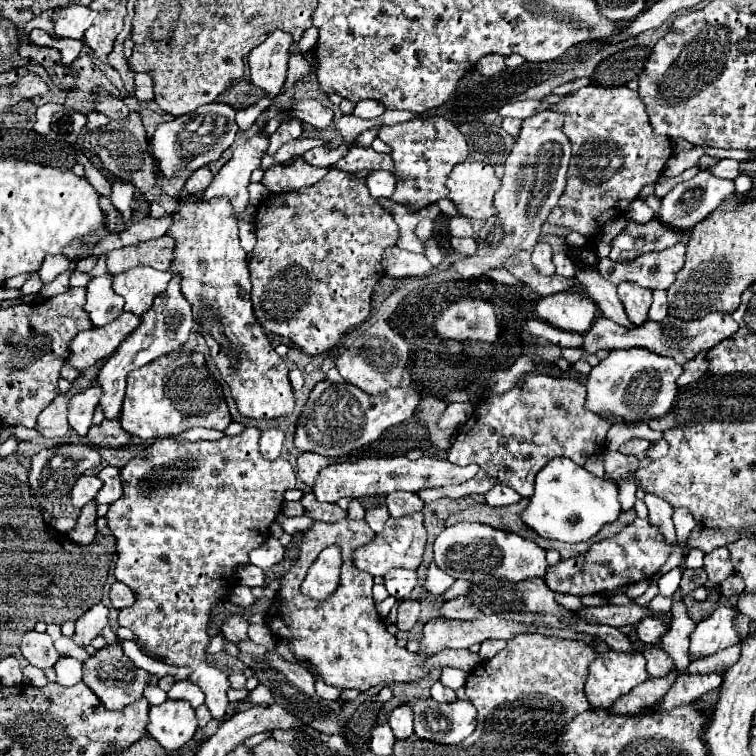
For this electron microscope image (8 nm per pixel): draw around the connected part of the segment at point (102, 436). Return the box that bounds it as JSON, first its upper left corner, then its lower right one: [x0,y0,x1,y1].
[87,420,133,448]

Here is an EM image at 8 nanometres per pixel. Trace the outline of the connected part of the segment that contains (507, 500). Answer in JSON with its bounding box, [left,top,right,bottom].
[485,484,521,508]

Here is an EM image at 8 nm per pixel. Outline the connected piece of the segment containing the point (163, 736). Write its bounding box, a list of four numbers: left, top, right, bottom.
[147,700,197,750]

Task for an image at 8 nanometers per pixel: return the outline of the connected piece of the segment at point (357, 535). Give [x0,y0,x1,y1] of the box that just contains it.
[265,518,481,690]

